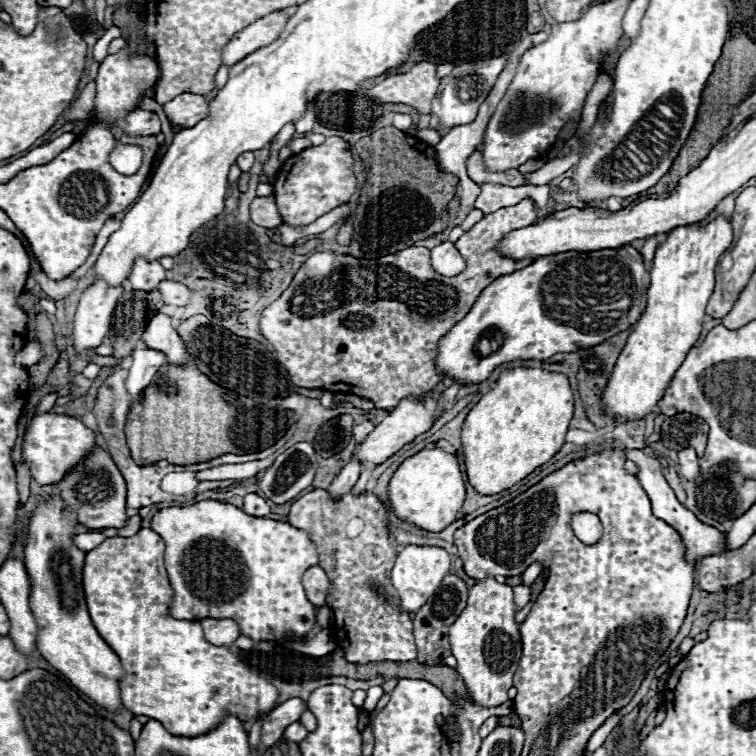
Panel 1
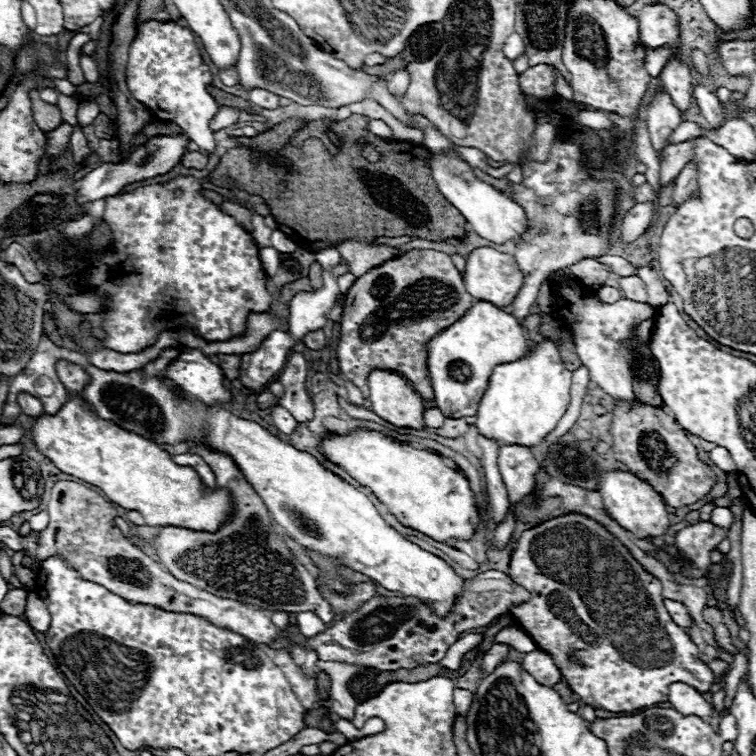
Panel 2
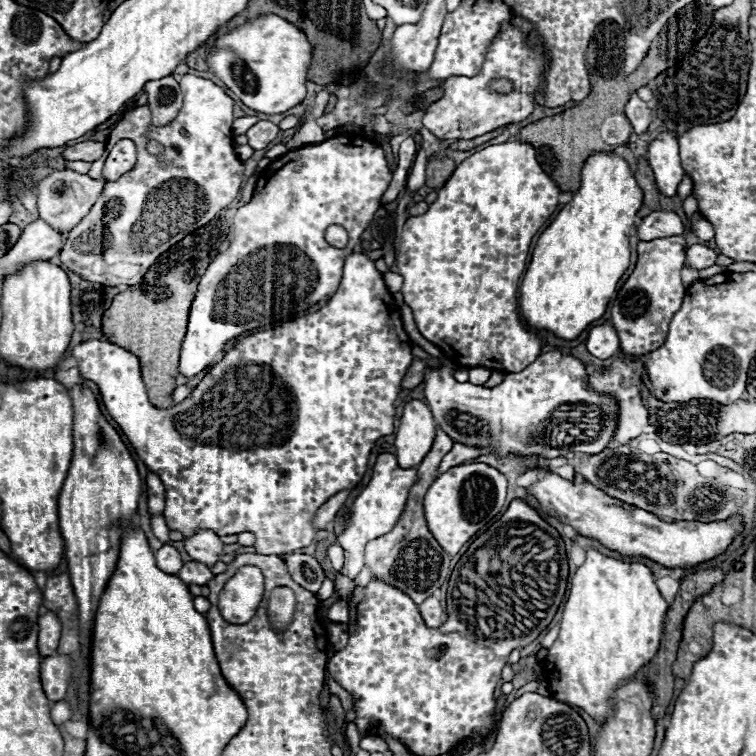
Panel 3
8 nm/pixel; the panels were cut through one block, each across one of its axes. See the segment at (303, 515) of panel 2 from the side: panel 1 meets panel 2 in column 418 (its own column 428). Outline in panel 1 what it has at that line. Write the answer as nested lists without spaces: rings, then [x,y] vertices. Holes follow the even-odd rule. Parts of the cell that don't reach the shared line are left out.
[[[406,546],[400,550],[396,564],[392,568],[390,580],[392,586],[398,592],[398,608],[404,610],[406,614],[416,614],[416,610],[420,610],[420,606],[424,606],[424,602],[436,592],[436,588],[440,586],[442,578],[448,574],[450,570],[450,556],[446,550],[436,548],[436,546]]]

